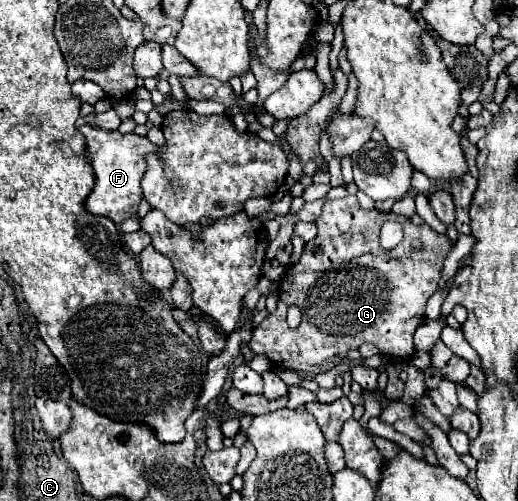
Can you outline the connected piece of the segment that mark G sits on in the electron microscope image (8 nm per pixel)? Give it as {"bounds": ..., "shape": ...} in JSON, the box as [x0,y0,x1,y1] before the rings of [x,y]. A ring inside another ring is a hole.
{"bounds":[249,194,453,374],"shape":[[[347,194],[345,198],[339,198],[339,200],[327,200],[323,204],[321,216],[315,220],[315,226],[319,230],[317,236],[305,244],[299,264],[289,266],[285,270],[285,276],[279,282],[277,310],[273,314],[269,314],[253,330],[249,348],[255,354],[269,356],[275,362],[275,366],[279,366],[279,368],[303,370],[307,374],[321,372],[319,366],[322,361],[333,358],[335,355],[339,355],[339,358],[343,360],[347,350],[359,348],[363,342],[375,344],[379,348],[379,352],[387,358],[410,359],[415,354],[413,334],[415,334],[417,326],[425,320],[425,302],[439,286],[443,262],[445,262],[447,254],[453,250],[453,242],[447,238],[447,234],[439,234],[427,224],[415,226],[405,216],[399,216],[393,212],[383,214],[375,208],[365,210],[359,206],[357,198],[351,194]],[[387,220],[399,222],[403,226],[403,242],[391,250],[385,250],[379,242],[379,230]],[[413,240],[421,242],[419,250],[415,250],[411,246]],[[317,244],[323,248],[323,252],[321,252],[321,256],[313,258],[311,248]],[[289,306],[299,306],[303,312],[303,320],[301,320],[299,328],[295,328],[295,330],[291,330],[285,324]]]}

